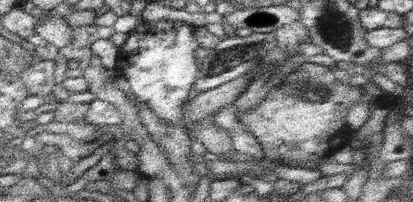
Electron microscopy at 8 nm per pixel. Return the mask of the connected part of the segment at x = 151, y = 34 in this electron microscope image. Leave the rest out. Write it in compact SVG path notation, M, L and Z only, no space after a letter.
M177 20L140 22L128 33L128 38L118 50L117 68L130 85L130 95L144 102L170 125L184 124L180 121L182 103L198 79L198 65L192 63L192 51L200 46L194 38L197 27Z

